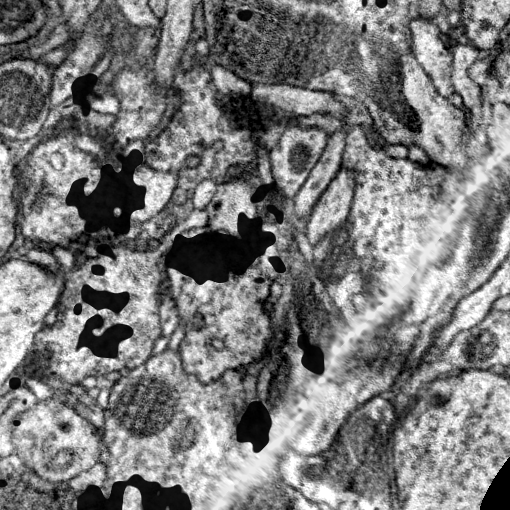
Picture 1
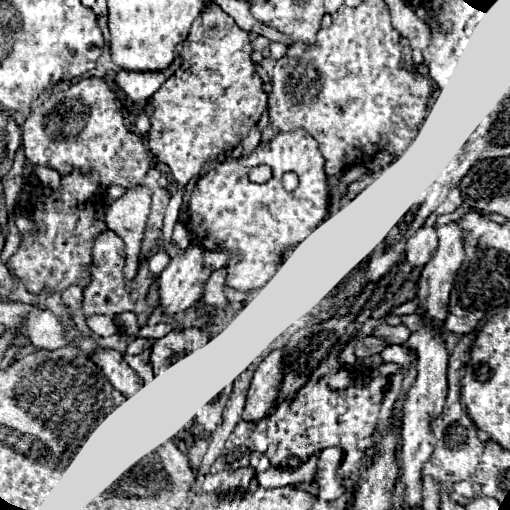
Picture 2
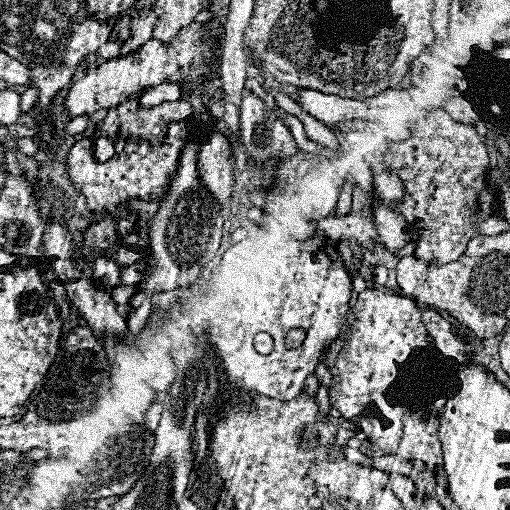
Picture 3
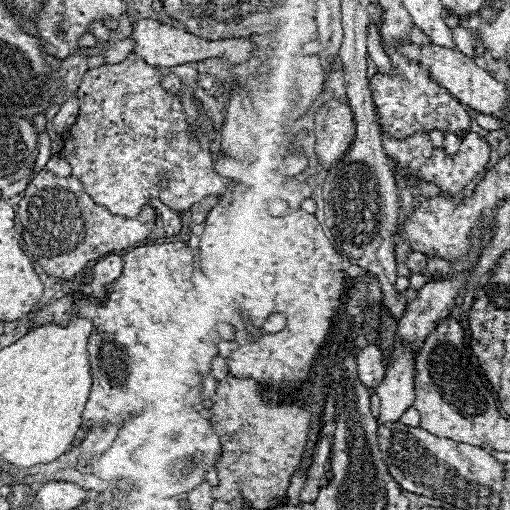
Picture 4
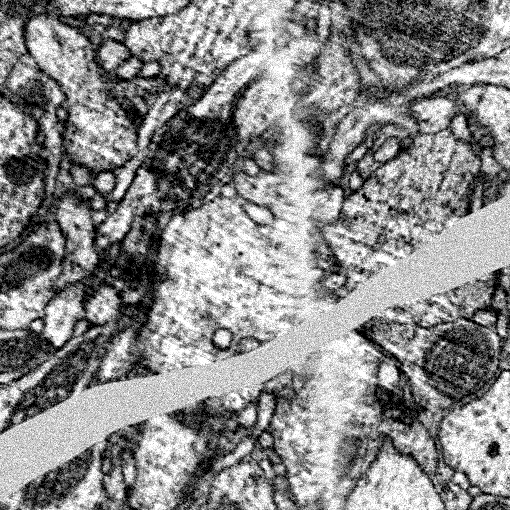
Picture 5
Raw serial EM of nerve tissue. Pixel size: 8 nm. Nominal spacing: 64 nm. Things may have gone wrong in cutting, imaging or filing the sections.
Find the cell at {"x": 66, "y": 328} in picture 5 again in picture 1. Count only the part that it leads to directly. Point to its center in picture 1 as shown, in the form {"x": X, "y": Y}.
{"x": 329, "y": 407}

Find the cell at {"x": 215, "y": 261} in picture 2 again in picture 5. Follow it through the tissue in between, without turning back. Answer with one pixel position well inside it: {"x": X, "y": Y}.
{"x": 326, "y": 204}

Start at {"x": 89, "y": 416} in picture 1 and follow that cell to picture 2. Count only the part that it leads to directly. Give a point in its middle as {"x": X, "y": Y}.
{"x": 240, "y": 9}

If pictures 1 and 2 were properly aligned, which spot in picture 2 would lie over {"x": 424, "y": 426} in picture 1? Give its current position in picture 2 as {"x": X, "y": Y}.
{"x": 497, "y": 350}

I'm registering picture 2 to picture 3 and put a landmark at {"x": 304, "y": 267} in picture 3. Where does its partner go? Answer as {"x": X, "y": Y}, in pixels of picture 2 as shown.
{"x": 217, "y": 230}

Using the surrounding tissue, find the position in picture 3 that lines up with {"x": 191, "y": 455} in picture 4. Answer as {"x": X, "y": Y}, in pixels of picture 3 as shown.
{"x": 331, "y": 484}

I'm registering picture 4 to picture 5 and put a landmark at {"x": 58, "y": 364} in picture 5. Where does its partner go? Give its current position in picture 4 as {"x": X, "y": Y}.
{"x": 373, "y": 445}

